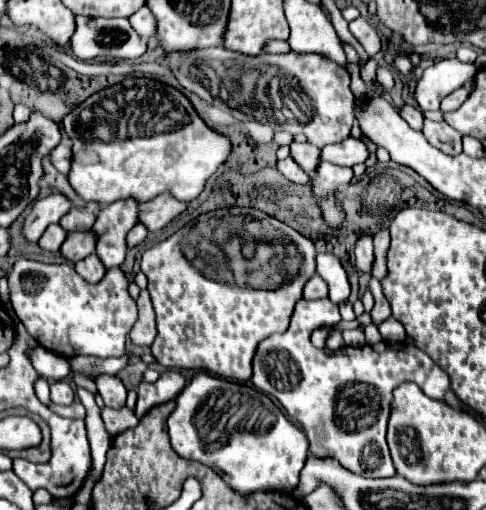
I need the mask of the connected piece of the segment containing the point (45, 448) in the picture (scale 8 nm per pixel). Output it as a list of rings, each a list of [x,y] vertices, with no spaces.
[[[29,414],[29,418],[41,428],[41,432],[43,432],[43,440],[41,440],[39,446],[35,446],[35,448],[27,448],[27,450],[25,450],[25,458],[31,460],[31,462],[47,462],[49,456],[51,456],[51,450],[49,450],[49,428],[47,428],[47,424],[45,424],[39,416]]]

